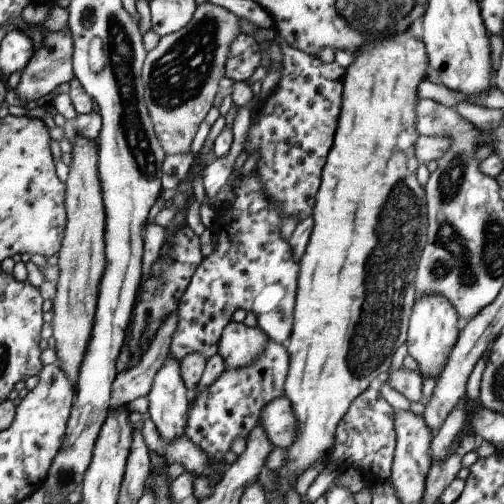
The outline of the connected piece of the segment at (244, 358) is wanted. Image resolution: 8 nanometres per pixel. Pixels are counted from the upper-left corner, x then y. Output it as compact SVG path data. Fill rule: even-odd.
M229 322L218 339L217 354L225 369L249 366L264 351L268 336L257 327L246 327L242 322Z

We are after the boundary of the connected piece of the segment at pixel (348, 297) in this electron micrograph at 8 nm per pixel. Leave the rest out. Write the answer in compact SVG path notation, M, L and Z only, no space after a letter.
M411 27L395 33L395 36L386 36L377 44L363 44L355 58L353 64L349 64L344 68L342 74L340 111L336 120L335 132L330 151L327 153L326 161L320 172L320 185L315 195L315 202L312 208L311 218L313 219L313 227L309 236L309 244L305 248L301 258L298 261L298 273L296 276L297 296L295 296L295 310L293 310L293 328L291 328L291 336L287 340L287 354L289 354L289 372L287 372L287 380L283 384L283 394L287 396L287 400L291 402L291 408L295 408L295 418L299 420L299 428L297 428L296 439L290 447L280 451L280 457L283 458L283 464L279 464L276 475L278 476L278 493L282 494L285 500L284 492L294 489L296 478L315 460L324 460L327 452L333 444L333 433L335 427L341 417L344 416L349 403L361 394L367 387L375 385L377 374L385 372L389 368L391 356L395 349L405 341L406 330L408 329L408 318L412 304L414 303L414 287L412 280L415 274L417 261L420 259L421 249L426 243L426 210L423 186L416 179L416 168L418 167L416 156L414 153L414 142L419 136L415 128L416 114L415 105L418 101L418 84L425 78L425 69L428 66L426 59L426 50L423 43L415 39L411 33Z

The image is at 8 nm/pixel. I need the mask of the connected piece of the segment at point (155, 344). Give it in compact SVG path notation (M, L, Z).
M176 310L166 317L159 330L151 339L150 346L137 360L135 365L127 367L115 375L111 383L108 411L119 405L127 405L139 396L146 396L157 371L168 359L171 333L175 330Z

